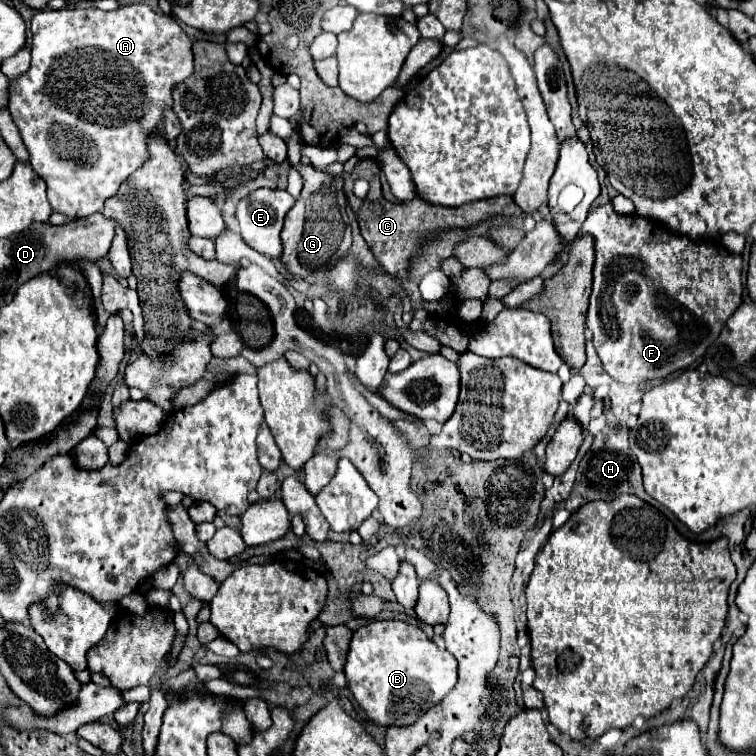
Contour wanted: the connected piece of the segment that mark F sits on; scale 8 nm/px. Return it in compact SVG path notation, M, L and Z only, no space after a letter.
M612 204L588 212L578 238L586 234L594 238L595 250L586 328L592 332L604 370L620 384L662 380L688 368L696 358L704 356L708 346L720 336L726 320L742 304L742 258L730 254L720 240L710 240L710 244L706 240L692 242L688 236L668 234L666 228L648 218L616 214Z

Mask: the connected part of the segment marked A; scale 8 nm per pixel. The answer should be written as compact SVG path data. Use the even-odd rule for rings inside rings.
M130 4L130 6L120 6L116 10L96 10L96 8L62 8L62 10L40 10L34 18L32 18L32 64L30 68L14 78L10 82L10 104L8 110L12 114L12 120L16 122L16 128L20 130L20 136L24 140L24 146L30 152L30 164L34 168L36 174L40 174L40 178L48 184L48 200L54 208L54 212L62 212L70 218L84 218L90 216L94 212L100 212L104 206L104 200L114 196L120 188L120 184L124 180L128 180L128 176L132 172L136 172L146 160L148 160L148 148L146 148L146 140L150 134L154 134L156 128L160 128L162 118L164 118L164 110L172 108L172 88L180 82L184 82L186 78L192 76L194 72L194 56L192 56L192 40L184 34L184 30L178 26L178 22L168 16L168 14L158 14L154 12L150 6L146 4ZM78 142L86 142L84 146L80 146ZM70 148L76 148L80 156L74 156L70 160Z

